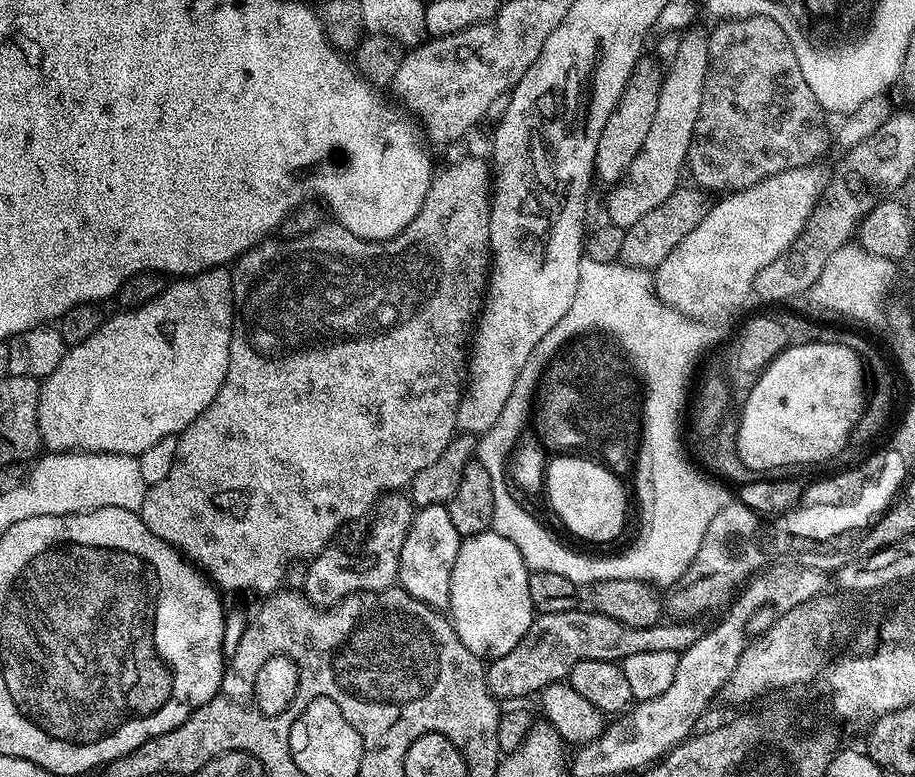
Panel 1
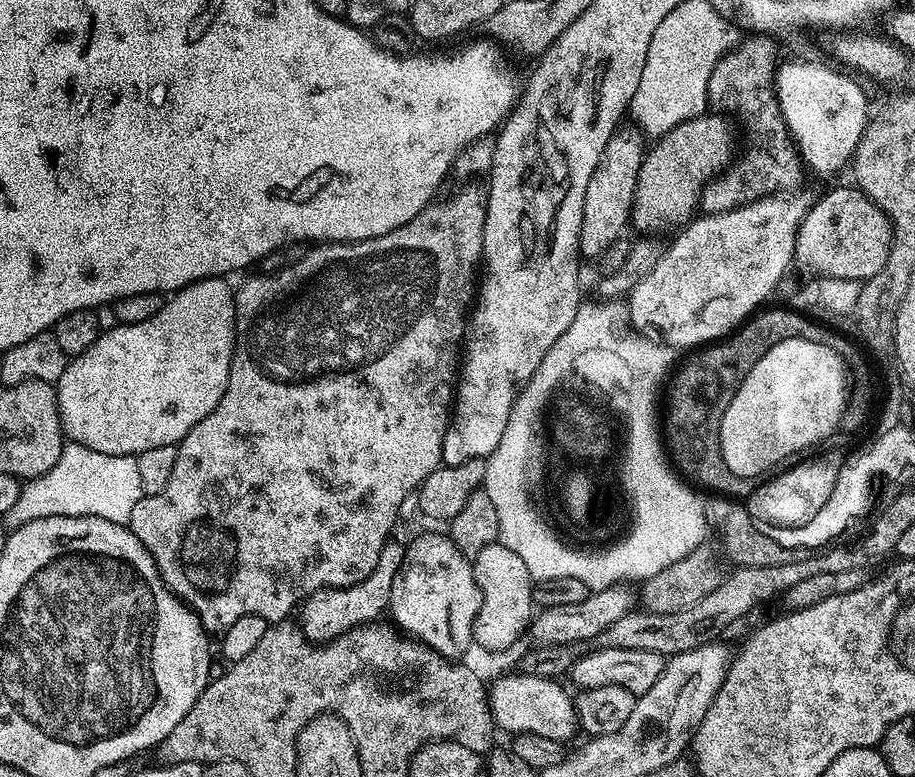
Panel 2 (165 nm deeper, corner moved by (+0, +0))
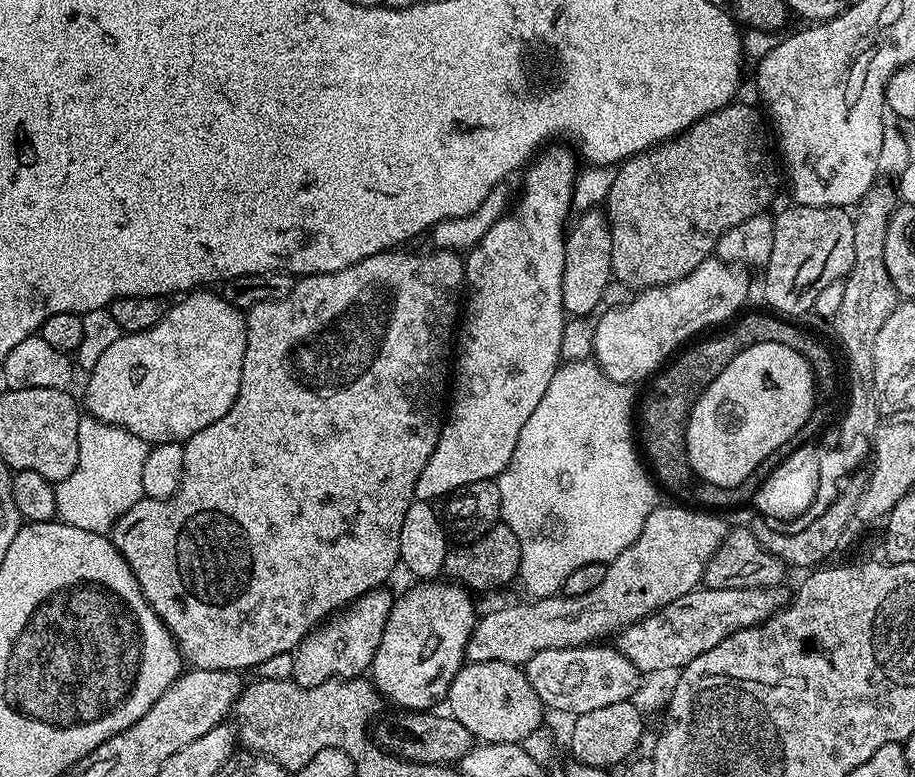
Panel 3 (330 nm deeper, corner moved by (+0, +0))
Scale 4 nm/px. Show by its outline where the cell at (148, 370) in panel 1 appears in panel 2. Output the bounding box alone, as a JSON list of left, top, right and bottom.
[54,278,236,457]

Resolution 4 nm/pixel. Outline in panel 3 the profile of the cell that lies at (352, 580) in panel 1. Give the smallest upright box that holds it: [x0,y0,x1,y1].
[291,586,394,688]

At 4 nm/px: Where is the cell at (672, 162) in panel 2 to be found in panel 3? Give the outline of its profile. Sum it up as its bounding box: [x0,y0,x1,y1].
[606,102,780,290]

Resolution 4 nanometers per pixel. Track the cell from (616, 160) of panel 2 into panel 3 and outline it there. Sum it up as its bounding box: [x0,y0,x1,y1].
[562,210,614,317]

